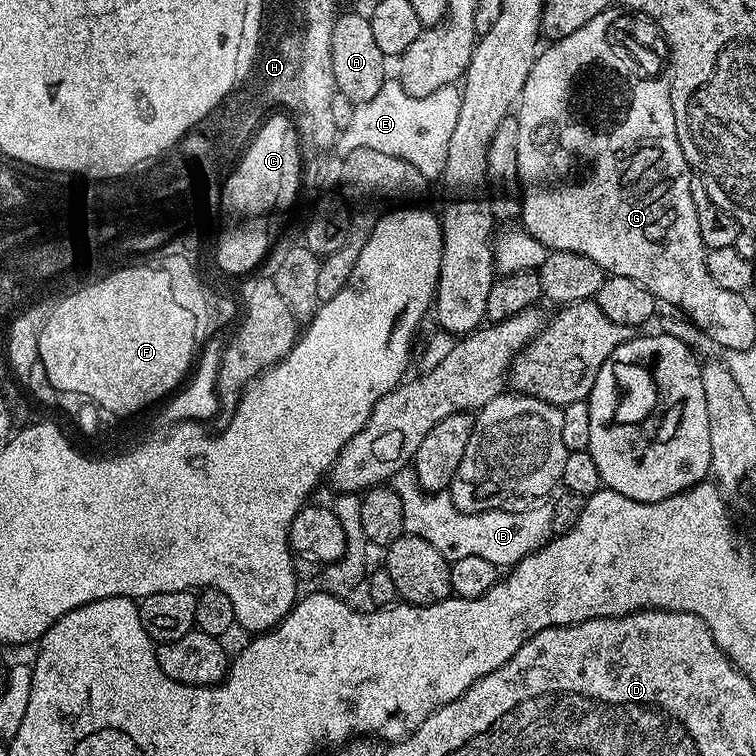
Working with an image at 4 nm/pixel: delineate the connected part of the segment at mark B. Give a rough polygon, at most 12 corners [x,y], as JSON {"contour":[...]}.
{"contour":[[411,467],[390,486],[409,536],[449,562],[511,566],[554,536],[552,505],[458,512]]}

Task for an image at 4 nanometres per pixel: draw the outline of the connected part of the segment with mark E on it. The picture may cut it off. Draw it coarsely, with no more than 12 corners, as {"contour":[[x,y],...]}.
{"contour":[[385,79],[334,152],[402,158],[439,181],[461,89],[406,94]]}

